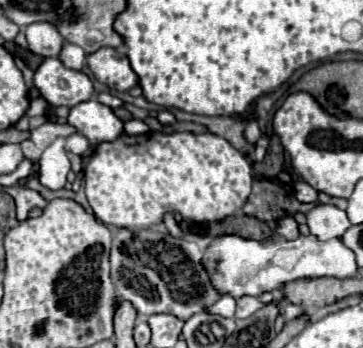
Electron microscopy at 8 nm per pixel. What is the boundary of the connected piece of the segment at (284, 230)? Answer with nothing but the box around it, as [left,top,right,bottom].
[274,216,300,240]

